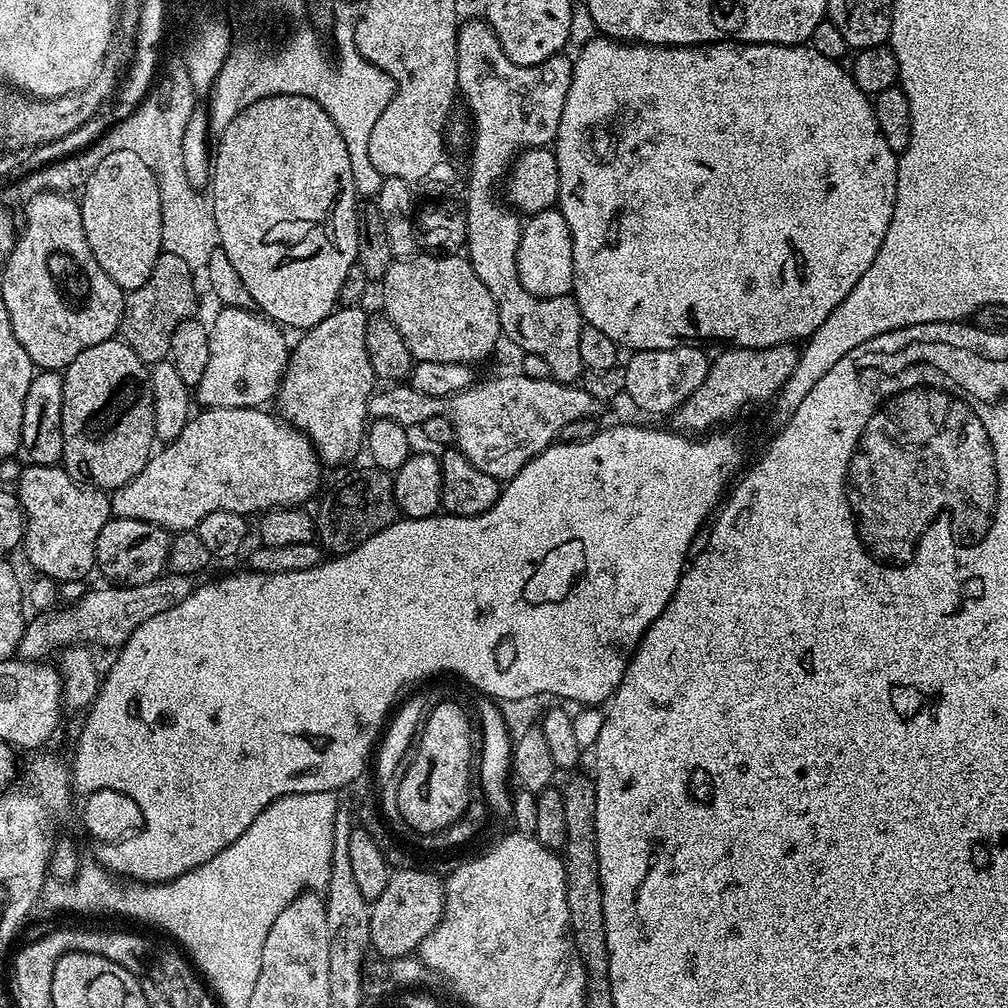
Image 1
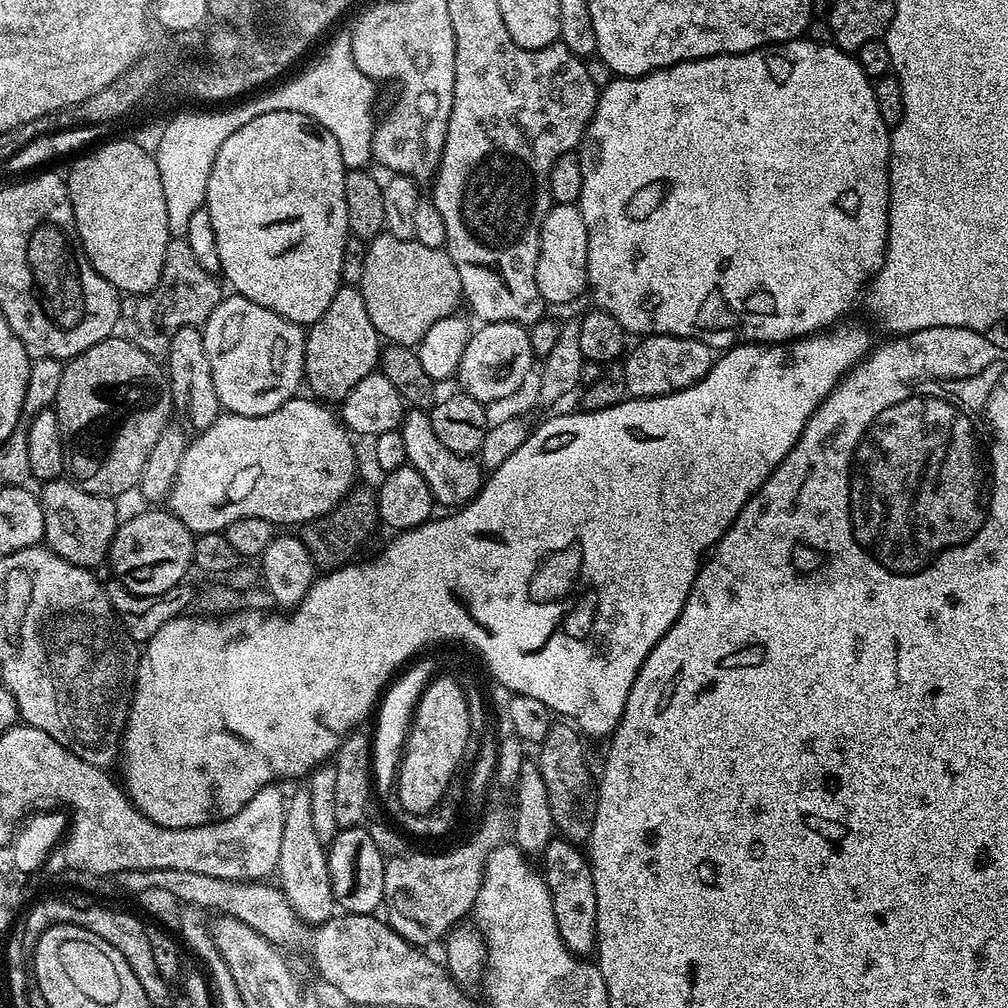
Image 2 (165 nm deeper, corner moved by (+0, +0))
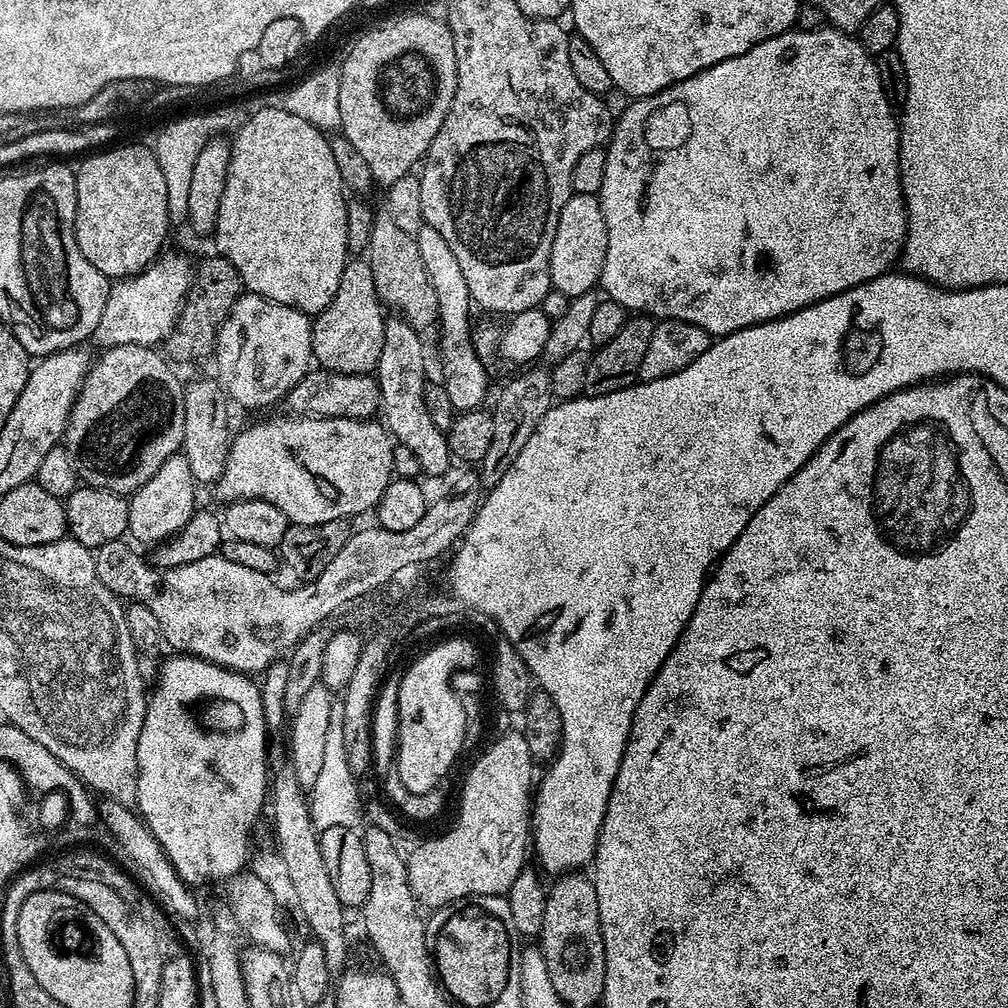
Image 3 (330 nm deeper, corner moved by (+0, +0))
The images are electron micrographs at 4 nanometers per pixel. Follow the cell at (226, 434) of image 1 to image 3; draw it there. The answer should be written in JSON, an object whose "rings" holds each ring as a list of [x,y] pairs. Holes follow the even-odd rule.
{"rings":[[[285,415],[278,417],[277,420],[264,420],[261,424],[252,424],[249,428],[242,429],[237,436],[235,433],[231,437],[228,445],[228,457],[226,458],[225,469],[222,470],[219,480],[214,484],[214,489],[224,499],[224,502],[234,500],[265,500],[274,506],[278,506],[278,510],[282,510],[282,514],[286,514],[289,522],[294,524],[321,524],[322,522],[330,522],[331,520],[348,520],[349,518],[353,518],[352,516],[362,515],[363,512],[371,513],[382,498],[386,486],[394,478],[392,471],[394,441],[383,423],[377,422],[375,419],[351,420],[346,417]]]}

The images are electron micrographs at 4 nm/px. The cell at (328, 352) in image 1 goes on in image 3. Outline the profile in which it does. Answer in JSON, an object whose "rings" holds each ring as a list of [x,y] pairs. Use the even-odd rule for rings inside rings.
{"rings":[[[352,258],[338,278],[338,294],[326,310],[315,313],[312,320],[312,354],[315,363],[326,371],[338,374],[366,375],[375,373],[378,354],[382,354],[384,341],[385,309],[374,286],[374,270],[367,259]]]}

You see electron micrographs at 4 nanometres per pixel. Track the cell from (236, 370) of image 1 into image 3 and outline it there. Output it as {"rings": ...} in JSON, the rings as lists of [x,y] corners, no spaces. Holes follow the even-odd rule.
{"rings":[[[241,294],[220,327],[215,360],[224,392],[242,407],[268,408],[271,404],[280,404],[314,364],[309,313],[261,296]]]}

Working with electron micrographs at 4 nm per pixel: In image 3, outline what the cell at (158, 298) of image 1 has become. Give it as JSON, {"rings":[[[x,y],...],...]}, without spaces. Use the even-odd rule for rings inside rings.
{"rings":[[[212,254],[209,260],[198,264],[188,297],[180,307],[180,317],[176,320],[174,330],[162,344],[167,359],[172,362],[178,360],[182,364],[192,364],[195,360],[206,359],[207,356],[209,359],[216,351],[216,339],[222,322],[226,322],[234,302],[241,294],[238,270],[234,270],[234,266],[225,256]]]}

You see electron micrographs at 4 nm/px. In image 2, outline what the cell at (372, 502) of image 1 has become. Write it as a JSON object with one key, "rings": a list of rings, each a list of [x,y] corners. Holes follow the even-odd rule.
{"rings":[[[353,487],[344,497],[331,508],[325,516],[309,520],[299,529],[298,535],[310,558],[316,563],[317,569],[331,570],[342,568],[353,559],[352,556],[372,536],[372,531],[378,528],[380,515],[376,493],[370,487]]]}

